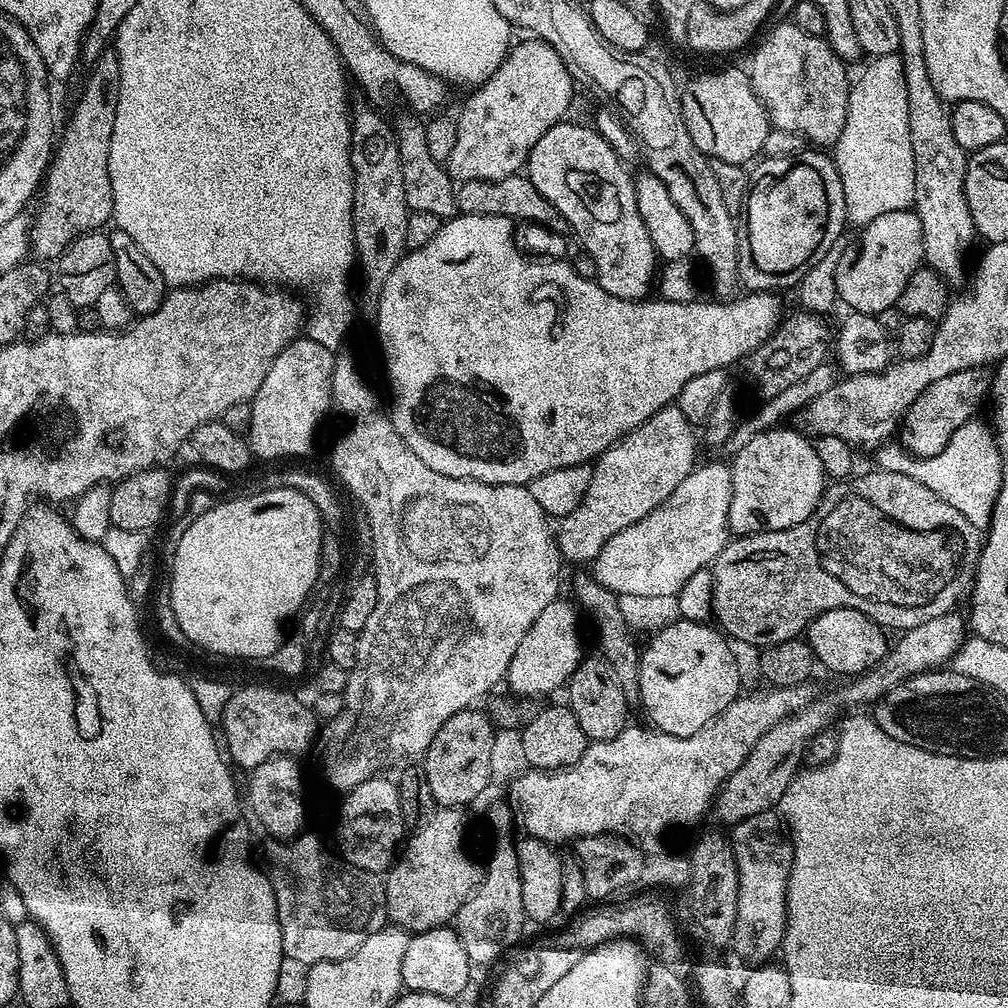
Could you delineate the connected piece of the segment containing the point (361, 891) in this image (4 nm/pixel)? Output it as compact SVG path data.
M308 835L277 843L272 865L266 868L282 926L285 957L303 966L346 958L389 923L384 880L375 872L355 868L333 849L332 853L324 848L318 837Z

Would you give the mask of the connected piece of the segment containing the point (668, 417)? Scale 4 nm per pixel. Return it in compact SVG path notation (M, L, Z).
M659 408L649 420L601 452L594 461L588 493L574 510L562 517L560 529L555 529L556 546L561 557L580 564L576 566L587 565L595 560L602 546L606 546L618 530L634 526L634 522L646 518L650 510L662 506L662 502L678 490L678 482L689 476L697 465L698 436L692 432L695 432L694 425L684 417L680 408Z

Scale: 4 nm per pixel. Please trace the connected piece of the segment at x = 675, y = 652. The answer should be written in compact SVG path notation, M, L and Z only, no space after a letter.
M681 618L649 640L640 654L639 703L644 704L659 731L671 736L694 734L741 695L740 668L732 653L733 645L719 627Z

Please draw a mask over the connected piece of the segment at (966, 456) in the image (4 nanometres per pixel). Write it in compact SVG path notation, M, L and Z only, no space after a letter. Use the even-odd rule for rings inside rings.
M975 418L955 430L949 440L947 451L936 457L917 458L899 443L885 443L877 451L881 451L876 456L877 462L880 463L877 465L883 471L901 472L917 479L918 482L929 487L943 502L954 506L954 509L968 518L974 527L979 530L987 529L992 522L992 511L1002 486L1002 458L993 429L979 422L980 420Z

